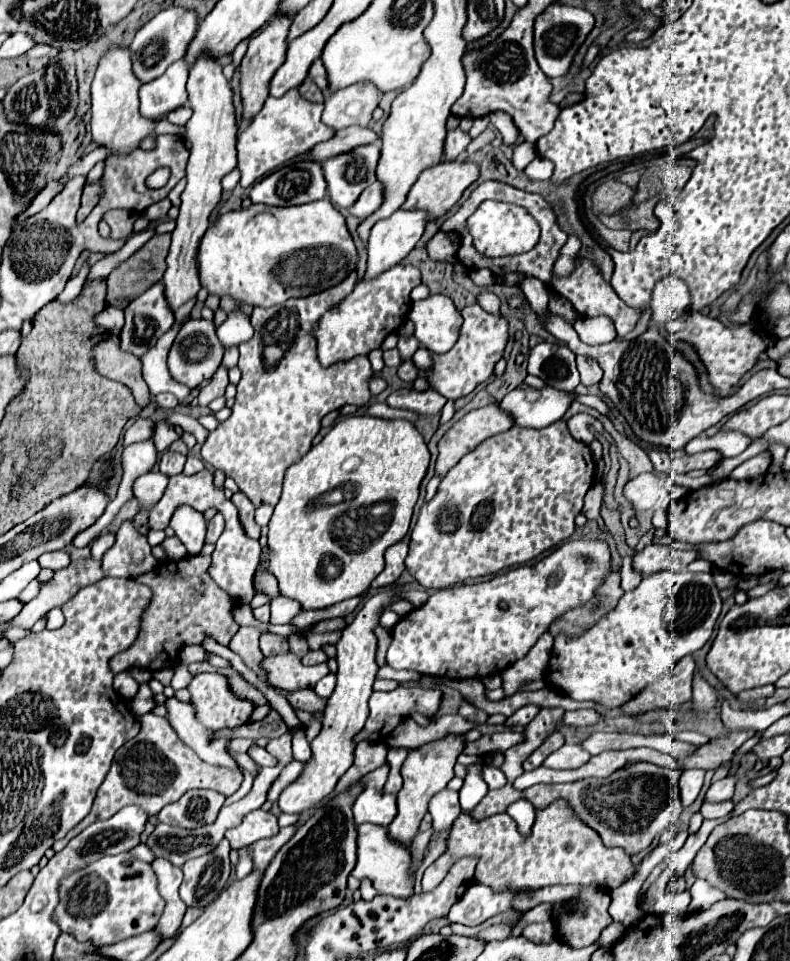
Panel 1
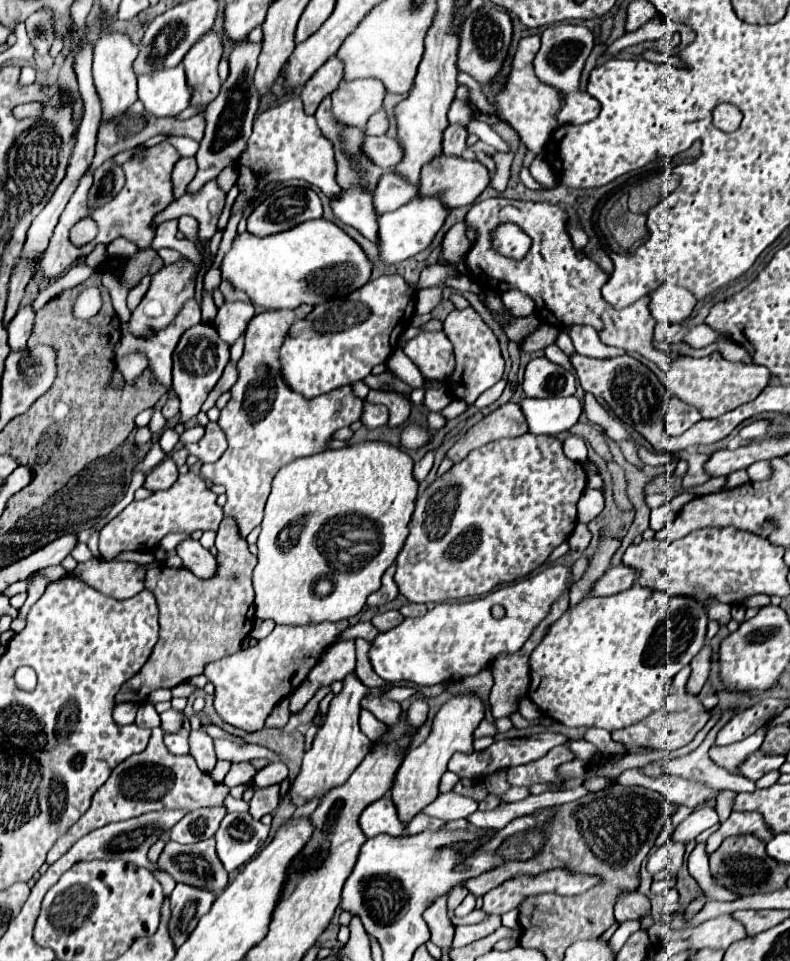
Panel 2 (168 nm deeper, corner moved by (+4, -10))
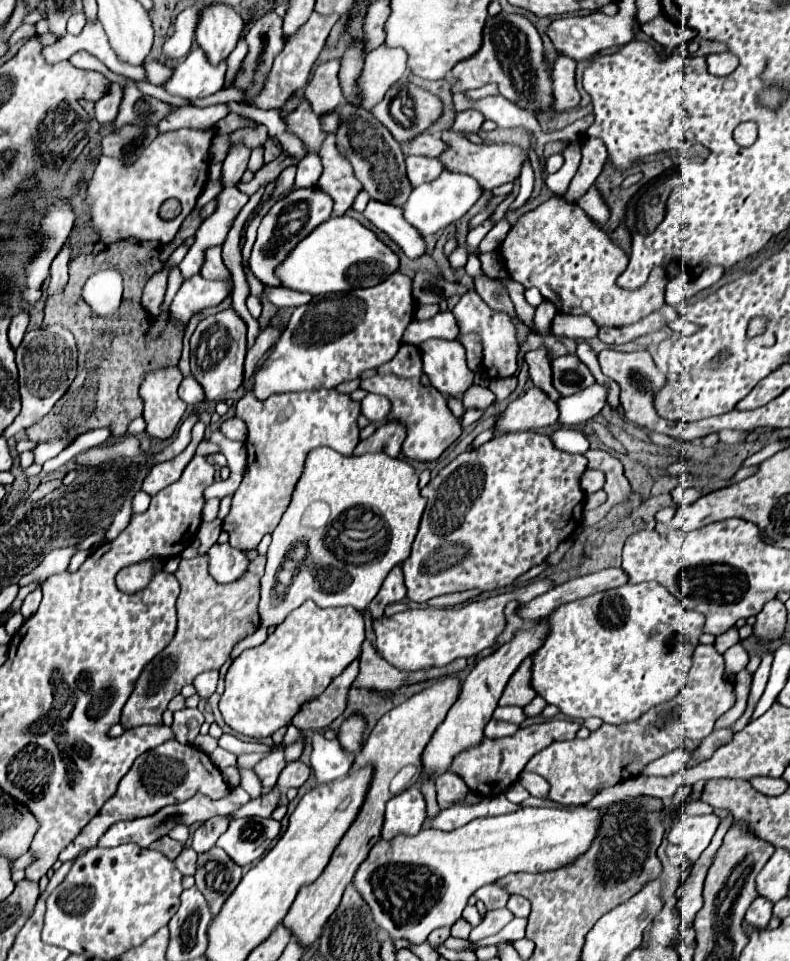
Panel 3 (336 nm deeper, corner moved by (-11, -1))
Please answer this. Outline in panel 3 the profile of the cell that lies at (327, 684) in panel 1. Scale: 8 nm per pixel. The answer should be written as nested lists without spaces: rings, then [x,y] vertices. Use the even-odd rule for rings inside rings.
[[[314,732],[318,738],[312,738],[310,766],[318,784],[328,784],[338,778],[344,778],[354,762],[354,756],[346,754],[338,740],[322,738],[322,732]]]

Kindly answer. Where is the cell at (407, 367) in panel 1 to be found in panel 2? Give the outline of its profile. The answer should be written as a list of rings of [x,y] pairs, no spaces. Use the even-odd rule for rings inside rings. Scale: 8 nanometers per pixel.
[[[371,389],[369,395],[367,395],[367,401],[369,401],[369,403],[383,403],[383,405],[389,409],[387,427],[391,427],[391,429],[405,425],[407,419],[409,419],[411,403],[409,403],[401,393],[393,393],[393,391],[391,391],[391,393],[385,393],[385,391]]]

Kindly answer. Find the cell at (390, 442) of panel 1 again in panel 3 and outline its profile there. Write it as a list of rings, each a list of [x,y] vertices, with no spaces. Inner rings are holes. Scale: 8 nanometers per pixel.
[[[332,448],[312,450],[306,458],[302,476],[294,486],[292,500],[272,534],[272,544],[266,554],[268,562],[262,576],[262,598],[258,606],[262,626],[268,628],[284,622],[288,614],[300,608],[308,598],[312,598],[322,608],[352,606],[360,612],[368,608],[388,572],[410,556],[410,548],[416,538],[424,506],[426,500],[422,498],[418,488],[418,474],[408,460],[384,456],[380,452],[362,456],[340,456],[340,452]],[[314,500],[322,500],[330,506],[328,528],[312,528],[302,524],[302,516]]]

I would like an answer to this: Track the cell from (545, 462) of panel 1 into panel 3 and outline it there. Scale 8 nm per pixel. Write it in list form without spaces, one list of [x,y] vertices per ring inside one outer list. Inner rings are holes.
[[[512,432],[496,436],[480,448],[466,450],[454,458],[422,488],[422,496],[428,504],[412,554],[402,564],[408,598],[414,602],[428,602],[434,596],[470,588],[492,592],[496,588],[510,586],[532,566],[542,564],[560,542],[578,530],[582,522],[584,492],[580,478],[586,468],[588,460],[582,454],[558,450],[550,436],[538,432]]]

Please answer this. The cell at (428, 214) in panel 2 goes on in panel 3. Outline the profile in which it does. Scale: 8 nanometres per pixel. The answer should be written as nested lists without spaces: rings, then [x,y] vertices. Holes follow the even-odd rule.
[[[444,170],[434,182],[420,184],[412,190],[412,194],[408,196],[408,202],[402,206],[404,218],[420,232],[422,238],[426,238],[438,230],[444,230],[448,224],[460,220],[470,210],[470,206],[480,198],[480,194],[482,194],[482,188],[472,176]]]

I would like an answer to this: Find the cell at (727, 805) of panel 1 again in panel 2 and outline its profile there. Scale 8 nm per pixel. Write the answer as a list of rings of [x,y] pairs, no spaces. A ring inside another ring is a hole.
[[[705,843],[697,845],[693,849],[693,853],[689,855],[689,873],[699,883],[699,887],[707,895],[711,895],[711,899],[717,899],[717,901],[735,901],[735,899],[739,899],[737,893],[733,895],[733,891],[721,889],[713,883],[711,873],[709,873],[709,857],[705,855]]]

